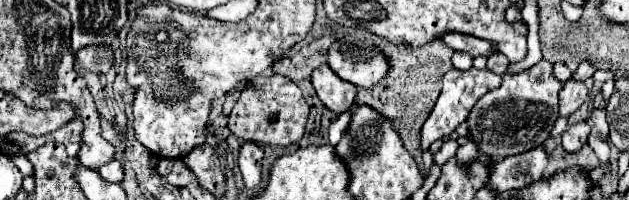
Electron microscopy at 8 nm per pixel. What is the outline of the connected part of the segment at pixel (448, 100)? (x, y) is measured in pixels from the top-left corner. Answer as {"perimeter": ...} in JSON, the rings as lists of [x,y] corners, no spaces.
{"perimeter":[[[452,69],[444,75],[444,85],[442,85],[442,91],[440,91],[440,97],[432,109],[432,113],[428,115],[428,119],[424,121],[422,129],[420,129],[420,147],[422,151],[426,151],[436,139],[442,139],[446,135],[450,135],[460,123],[464,123],[464,117],[468,115],[468,109],[472,109],[472,105],[484,95],[488,93],[490,89],[494,89],[496,85],[500,85],[500,75],[494,75],[492,71],[484,69],[484,71],[478,71],[478,69],[468,69],[468,71],[458,71],[458,69]]]}

